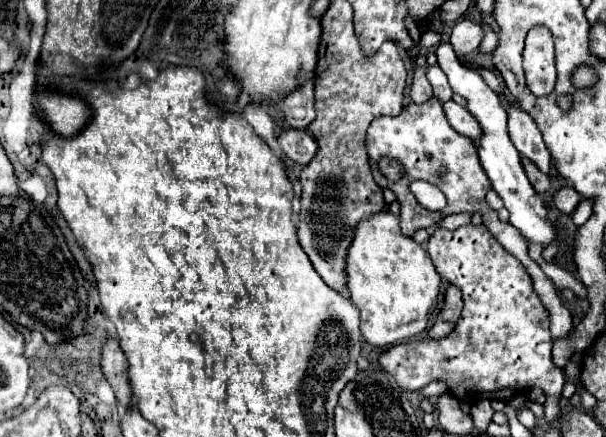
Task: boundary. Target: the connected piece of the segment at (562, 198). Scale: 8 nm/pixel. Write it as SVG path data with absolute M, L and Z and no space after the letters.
M562 187L562 189L558 189L558 191L554 193L554 207L556 207L558 211L570 215L570 213L578 207L580 199L582 199L582 197L578 195L578 191L574 191L572 187Z

